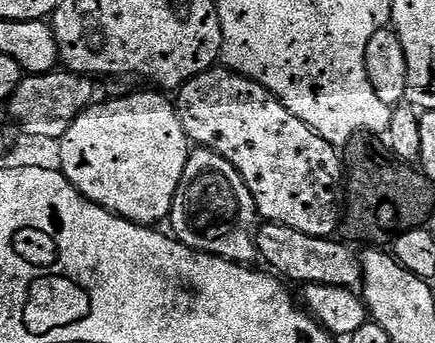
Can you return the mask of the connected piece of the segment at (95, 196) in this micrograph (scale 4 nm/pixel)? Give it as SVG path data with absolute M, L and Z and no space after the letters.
M153 92L154 93L134 93L131 97L118 97L115 101L99 100L97 103L91 105L89 109L85 109L84 112L71 123L66 134L60 138L59 145L62 146L58 149L58 157L62 160L60 172L65 175L89 201L96 203L100 207L104 207L109 213L114 213L117 217L135 221L137 225L149 225L151 227L157 226L159 224L157 221L165 222L167 218L169 218L170 212L172 211L172 203L176 199L176 187L182 181L182 176L186 170L186 164L190 158L190 150L192 148L192 142L190 138L186 136L184 127L178 118L178 110L175 102L171 100L171 98L169 101L169 99L166 98L169 96L163 95L161 92Z

